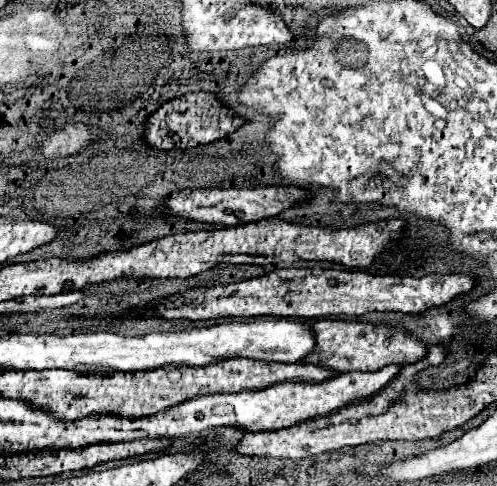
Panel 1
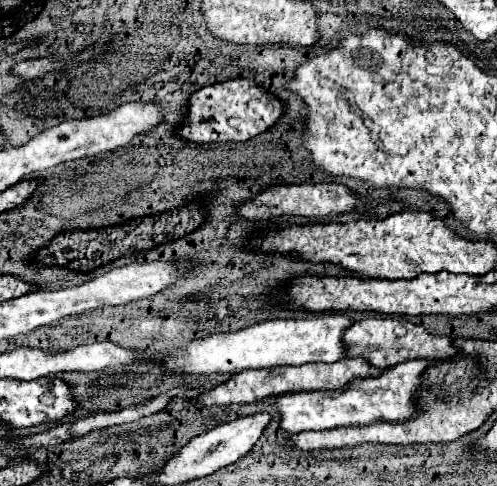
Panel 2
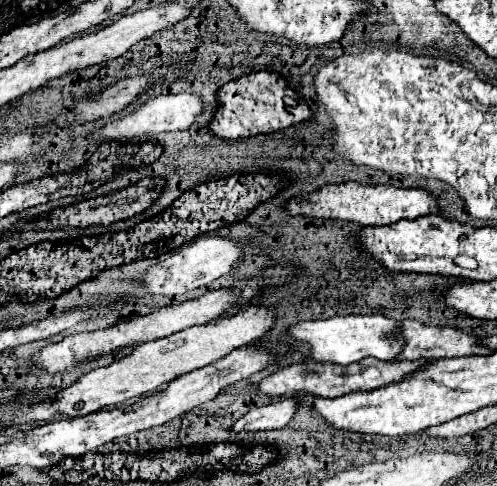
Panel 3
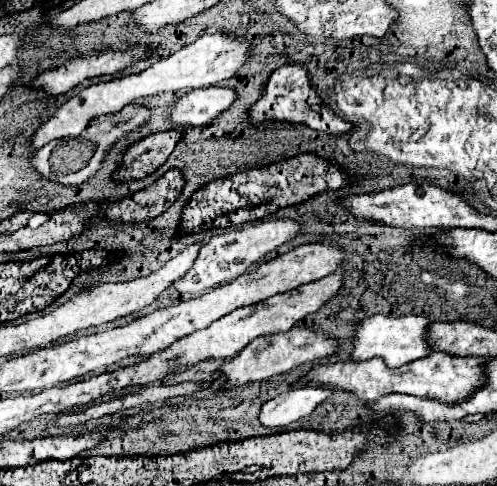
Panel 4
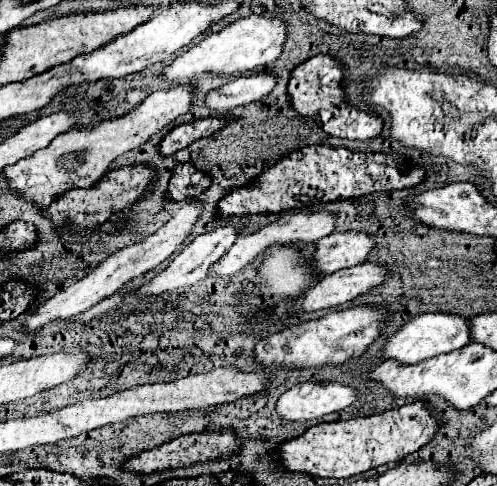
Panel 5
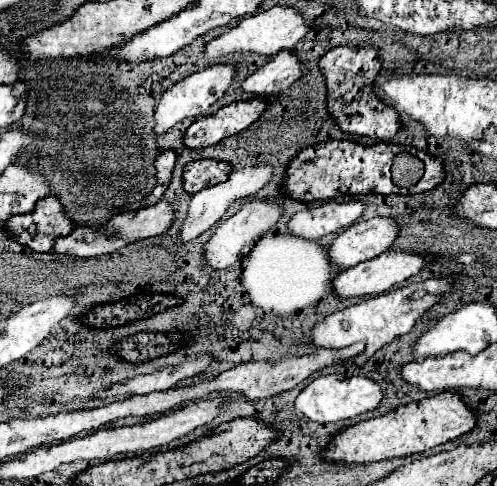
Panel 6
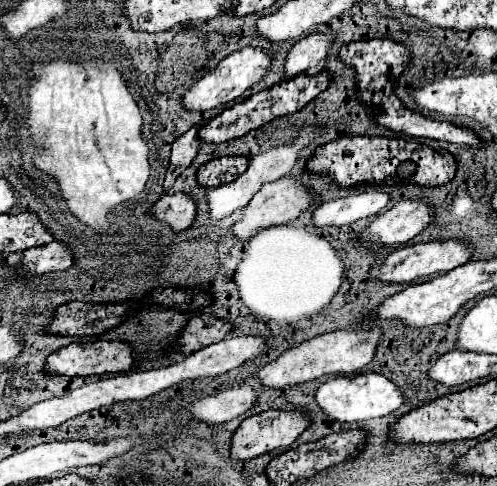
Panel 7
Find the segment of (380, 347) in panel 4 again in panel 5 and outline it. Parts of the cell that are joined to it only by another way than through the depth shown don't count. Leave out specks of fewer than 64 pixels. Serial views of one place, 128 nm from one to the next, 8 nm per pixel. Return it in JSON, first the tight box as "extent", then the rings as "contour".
{"extent":[382,314,472,364],"contour":[[[420,314],[420,316],[414,316],[408,324],[404,324],[402,330],[392,334],[392,338],[382,348],[382,352],[386,358],[394,358],[402,364],[418,364],[426,358],[460,350],[468,342],[472,342],[472,338],[470,338],[470,328],[466,318],[456,314]]]}

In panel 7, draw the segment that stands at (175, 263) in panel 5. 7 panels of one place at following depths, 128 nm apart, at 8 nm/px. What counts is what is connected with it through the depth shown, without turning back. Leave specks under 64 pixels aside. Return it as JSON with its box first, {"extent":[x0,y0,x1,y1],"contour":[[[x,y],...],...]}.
{"extent":[234,176,322,240],"contour":[[[282,176],[280,180],[276,180],[272,184],[264,184],[264,188],[260,188],[260,192],[254,194],[254,198],[250,200],[250,204],[244,210],[244,220],[234,224],[234,234],[242,240],[248,240],[254,232],[258,232],[262,228],[288,224],[288,222],[296,220],[302,212],[306,212],[312,206],[318,206],[320,202],[322,202],[322,198],[316,196],[312,190],[308,190],[300,178]]]}

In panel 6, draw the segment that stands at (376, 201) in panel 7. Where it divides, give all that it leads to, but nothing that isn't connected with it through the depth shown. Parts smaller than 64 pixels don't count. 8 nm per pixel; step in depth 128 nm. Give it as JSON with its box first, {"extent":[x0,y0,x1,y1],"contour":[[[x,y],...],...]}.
{"extent":[288,200,366,240],"contour":[[[328,200],[328,204],[320,204],[316,208],[294,214],[288,222],[288,232],[306,240],[318,240],[346,226],[352,226],[364,214],[364,210],[366,204],[362,200],[352,200],[344,204]]]}

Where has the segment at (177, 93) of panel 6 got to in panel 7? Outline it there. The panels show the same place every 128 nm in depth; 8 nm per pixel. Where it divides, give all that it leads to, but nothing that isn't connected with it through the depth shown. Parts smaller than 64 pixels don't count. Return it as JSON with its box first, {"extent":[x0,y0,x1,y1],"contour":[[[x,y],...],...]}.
{"extent":[184,48,272,112],"contour":[[[244,48],[240,52],[230,54],[228,58],[224,58],[212,72],[208,72],[202,80],[198,80],[186,94],[184,94],[184,106],[186,110],[194,110],[194,112],[204,112],[210,108],[216,108],[220,104],[228,104],[234,102],[236,98],[240,98],[248,88],[252,88],[254,84],[258,84],[270,70],[272,66],[272,58],[268,52],[260,50],[260,48]]]}

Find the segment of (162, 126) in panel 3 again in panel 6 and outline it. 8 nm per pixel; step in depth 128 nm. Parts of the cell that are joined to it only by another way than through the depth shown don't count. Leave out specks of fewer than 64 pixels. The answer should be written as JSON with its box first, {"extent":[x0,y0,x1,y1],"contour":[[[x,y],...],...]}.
{"extent":[242,50,302,96],"contour":[[[294,50],[278,52],[278,56],[256,70],[242,82],[242,90],[252,92],[254,96],[278,96],[280,92],[288,90],[290,84],[300,80],[302,68],[300,58]]]}

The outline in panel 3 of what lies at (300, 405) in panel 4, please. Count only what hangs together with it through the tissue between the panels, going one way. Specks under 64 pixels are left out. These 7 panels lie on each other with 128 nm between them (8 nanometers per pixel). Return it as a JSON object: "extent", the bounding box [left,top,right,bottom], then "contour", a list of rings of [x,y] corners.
{"extent":[232,398,298,432],"contour":[[[284,398],[270,402],[266,406],[252,408],[248,414],[244,414],[232,428],[232,432],[258,432],[258,430],[276,430],[284,428],[292,416],[296,414],[298,400]]]}

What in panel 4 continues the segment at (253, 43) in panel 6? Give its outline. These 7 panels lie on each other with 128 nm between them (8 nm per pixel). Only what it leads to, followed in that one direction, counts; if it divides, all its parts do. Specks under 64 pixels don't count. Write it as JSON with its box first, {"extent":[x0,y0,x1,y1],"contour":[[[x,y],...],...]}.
{"extent":[30,32,252,150],"contour":[[[228,32],[204,34],[196,42],[178,50],[176,54],[154,62],[150,68],[146,68],[140,74],[130,74],[130,76],[114,78],[110,82],[100,82],[100,84],[84,88],[80,94],[76,94],[66,104],[62,104],[56,110],[56,114],[32,134],[30,146],[32,146],[32,150],[40,150],[44,144],[48,144],[54,138],[64,138],[64,136],[76,138],[92,118],[102,116],[102,114],[114,114],[114,112],[122,110],[126,104],[138,102],[142,98],[148,98],[148,96],[160,94],[160,92],[178,92],[178,90],[214,86],[226,78],[232,78],[244,66],[244,62],[250,58],[250,52],[252,52],[250,42],[232,38]]]}

